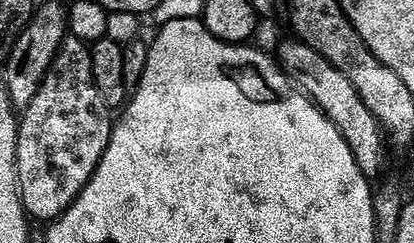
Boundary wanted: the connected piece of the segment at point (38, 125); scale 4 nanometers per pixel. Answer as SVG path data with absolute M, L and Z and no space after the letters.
M67 36L66 42L62 44L62 50L56 55L56 59L52 63L52 67L48 70L46 77L35 98L24 112L21 114L18 123L18 189L22 193L22 206L25 207L27 214L35 222L46 221L45 223L53 223L58 220L62 214L68 211L68 207L79 197L84 191L84 187L92 179L92 175L98 169L100 159L104 155L104 151L110 142L110 131L112 128L112 117L110 121L111 110L107 108L104 98L101 97L100 91L97 89L96 79L93 77L93 55L91 46L85 41L78 41L75 37Z

